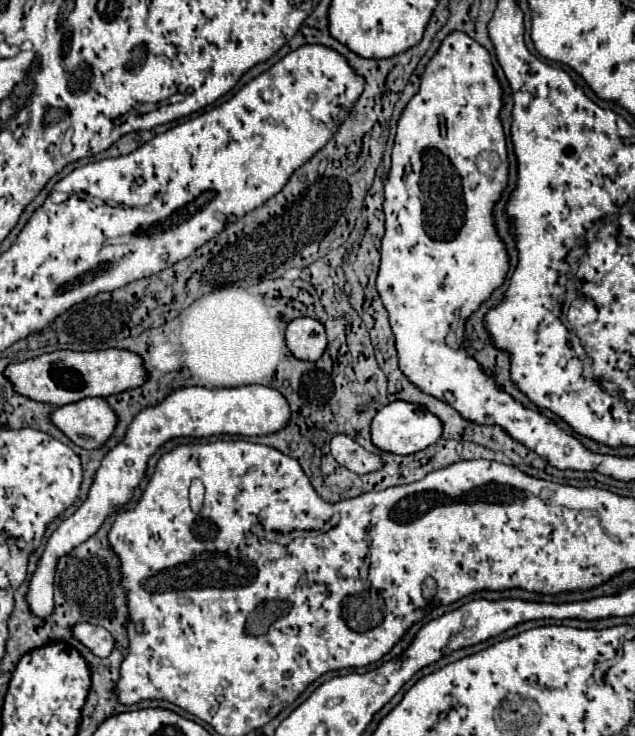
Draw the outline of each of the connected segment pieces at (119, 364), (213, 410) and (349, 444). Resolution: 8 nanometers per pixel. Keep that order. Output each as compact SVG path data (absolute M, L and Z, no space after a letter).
M117 348L93 352L57 350L25 362L13 362L7 366L5 376L13 382L15 392L53 406L65 406L89 396L107 398L119 392L127 392L131 388L139 388L147 382L143 358L131 350L117 350Z
M239 386L239 388L179 388L171 392L161 404L149 406L135 416L125 438L107 452L97 470L95 482L89 490L89 498L79 506L79 510L61 522L61 526L53 532L47 542L47 548L39 560L39 568L31 578L27 602L35 616L47 618L53 614L53 574L57 558L71 552L71 548L79 546L83 540L91 538L101 524L113 512L121 510L131 498L133 490L139 486L147 472L149 458L171 438L207 438L219 434L231 436L263 436L279 432L287 426L291 418L289 404L285 396L269 386Z
M337 434L331 440L331 454L341 466L345 466L355 474L369 474L369 472L381 470L385 464L381 456L367 452L363 446L359 446L345 434Z

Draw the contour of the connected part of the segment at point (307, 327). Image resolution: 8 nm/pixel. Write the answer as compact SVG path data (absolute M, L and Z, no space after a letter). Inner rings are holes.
M297 318L287 326L287 346L295 358L315 362L327 348L325 328L315 318Z

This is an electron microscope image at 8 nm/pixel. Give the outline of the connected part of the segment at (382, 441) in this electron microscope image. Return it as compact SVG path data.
M395 400L395 402L389 402L387 406L383 406L371 424L373 444L381 450L387 450L393 454L403 454L403 456L419 452L419 450L435 444L441 434L443 434L443 422L435 414L427 412L425 408L419 408L417 404L403 402L403 400Z

